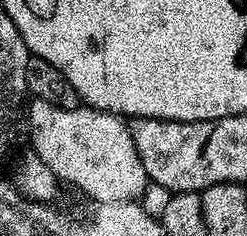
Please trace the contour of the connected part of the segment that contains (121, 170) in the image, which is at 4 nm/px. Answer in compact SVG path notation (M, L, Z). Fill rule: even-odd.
M34 100L31 105L30 140L34 143L33 151L54 171L54 175L58 177L63 185L71 184L72 187L79 188L84 195L91 196L94 202L98 204L119 204L125 200L134 202L141 197L148 183L146 171L144 170L144 162L140 162L140 154L136 154L136 146L132 142L132 136L130 134L130 125L123 117L112 112L100 112L98 109L89 106L79 106L76 110L64 110L60 106L52 106L43 100Z

